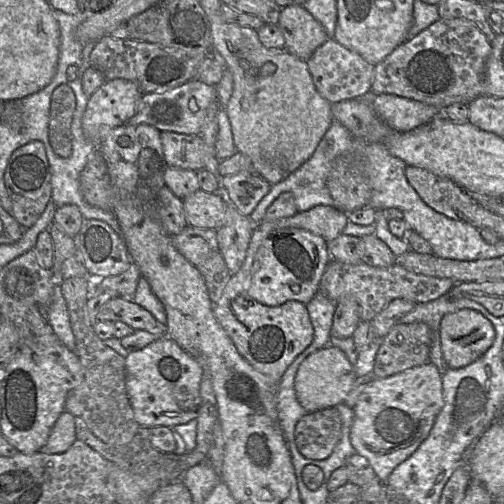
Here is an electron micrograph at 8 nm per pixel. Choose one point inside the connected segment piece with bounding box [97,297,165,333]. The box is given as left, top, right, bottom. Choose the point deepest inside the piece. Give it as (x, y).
(120, 309)

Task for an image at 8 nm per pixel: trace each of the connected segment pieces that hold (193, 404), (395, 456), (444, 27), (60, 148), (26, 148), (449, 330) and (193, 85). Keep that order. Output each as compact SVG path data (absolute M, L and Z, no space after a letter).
M165 335L125 357L125 385L134 418L139 426L156 427L186 424L200 411L201 365L173 339Z
M428 362L386 378L373 377L361 392L353 410L350 442L355 452L368 460L380 481L386 482L393 470L426 439L443 406L442 391L442 373L432 362Z
M440 18L405 41L374 67L370 93L393 94L443 110L454 103L469 104L483 94L486 62L491 42L465 19Z
M58 86L52 93L49 121L49 141L54 152L68 158L72 154L71 122L76 100L71 88Z
M31 141L13 151L5 171L4 184L12 202L12 216L24 230L30 228L43 214L52 195L50 167L42 142Z
M464 308L444 315L439 325L441 351L449 369L465 367L493 344L493 324L480 312Z
M192 79L171 90L143 94L134 116L127 123L150 125L160 132L199 135L209 106L217 101L215 86Z

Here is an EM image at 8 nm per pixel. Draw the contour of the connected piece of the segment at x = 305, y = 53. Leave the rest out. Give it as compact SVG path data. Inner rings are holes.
M303 5L284 7L277 26L285 39L285 50L304 61L328 39L324 27Z

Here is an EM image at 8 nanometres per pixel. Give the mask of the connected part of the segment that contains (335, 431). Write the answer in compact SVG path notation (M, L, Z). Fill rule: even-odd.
M335 407L305 414L295 426L295 443L302 456L325 460L341 437L342 424Z

